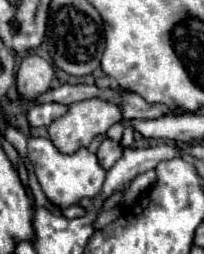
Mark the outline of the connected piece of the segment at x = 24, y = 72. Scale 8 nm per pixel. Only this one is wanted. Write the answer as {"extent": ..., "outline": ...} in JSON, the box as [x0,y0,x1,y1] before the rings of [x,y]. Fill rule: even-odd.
{"extent":[16,53,54,99],"outline":[[[28,53],[22,59],[22,63],[18,67],[18,75],[16,75],[18,95],[34,99],[50,89],[52,79],[54,79],[52,65],[46,59],[42,59],[40,55]]]}

